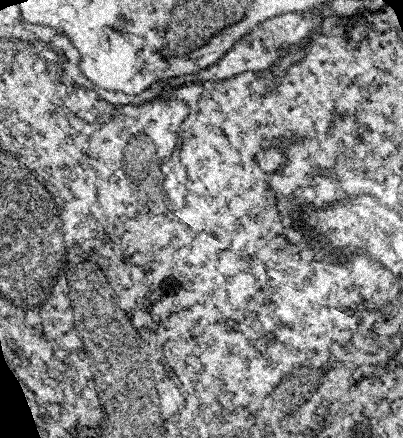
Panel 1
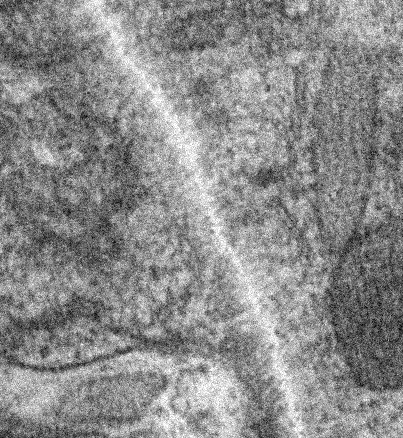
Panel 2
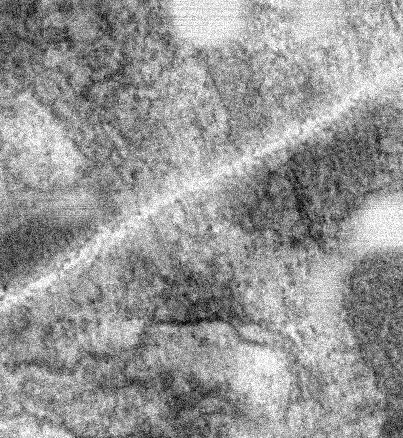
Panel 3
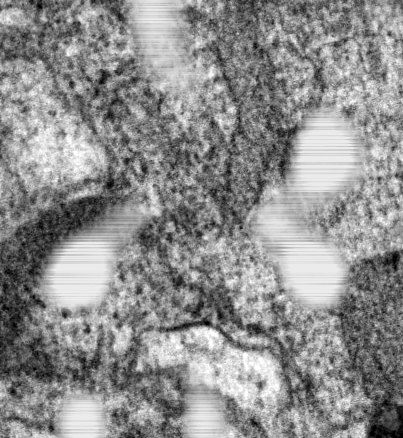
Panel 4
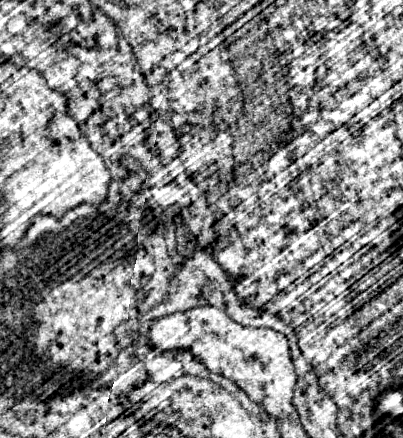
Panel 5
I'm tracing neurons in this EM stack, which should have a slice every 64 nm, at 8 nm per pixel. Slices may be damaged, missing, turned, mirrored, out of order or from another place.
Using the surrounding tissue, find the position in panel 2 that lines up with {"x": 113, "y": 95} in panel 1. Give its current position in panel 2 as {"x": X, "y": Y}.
{"x": 224, "y": 364}

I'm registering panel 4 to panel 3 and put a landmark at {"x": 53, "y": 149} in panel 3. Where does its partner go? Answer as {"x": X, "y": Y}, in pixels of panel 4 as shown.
{"x": 64, "y": 143}

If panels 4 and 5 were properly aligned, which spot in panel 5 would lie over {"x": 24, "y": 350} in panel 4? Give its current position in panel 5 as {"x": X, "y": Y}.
{"x": 20, "y": 367}

